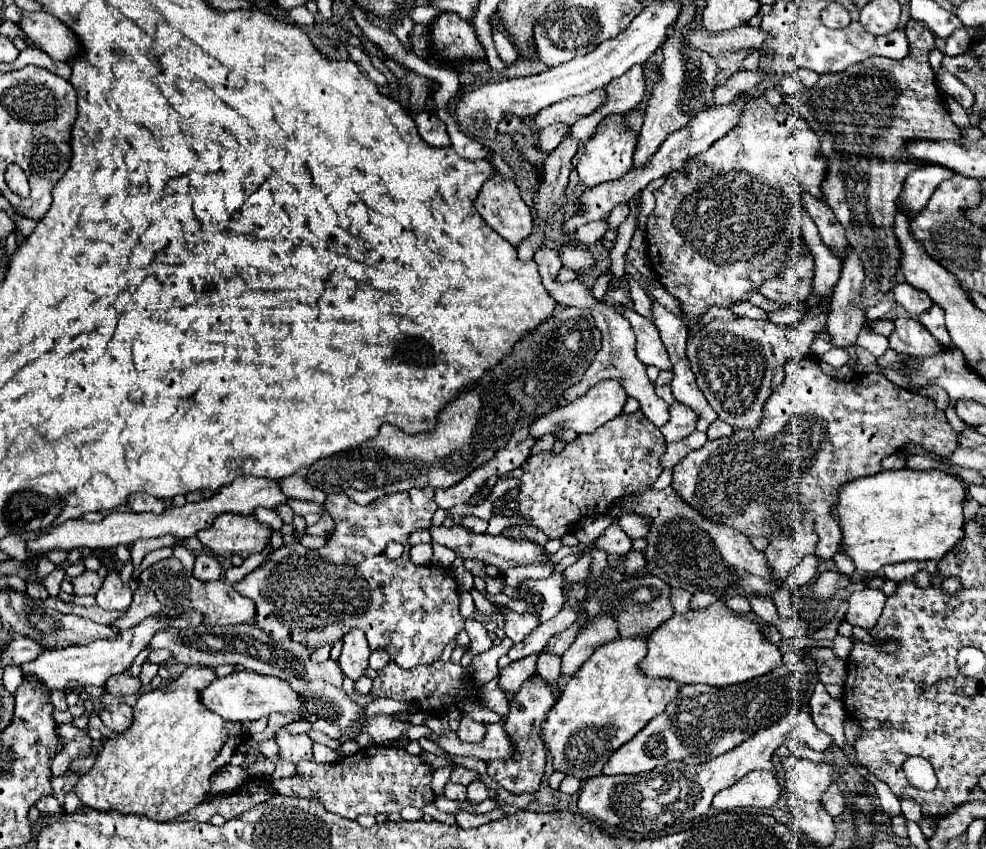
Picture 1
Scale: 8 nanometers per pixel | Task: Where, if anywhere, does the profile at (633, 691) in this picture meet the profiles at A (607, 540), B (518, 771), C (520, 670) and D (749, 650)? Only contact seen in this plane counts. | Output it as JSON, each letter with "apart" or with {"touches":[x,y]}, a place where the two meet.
{"A":"apart","B":{"touches":[546,716]},"C":"apart","D":{"touches":[646,674]}}

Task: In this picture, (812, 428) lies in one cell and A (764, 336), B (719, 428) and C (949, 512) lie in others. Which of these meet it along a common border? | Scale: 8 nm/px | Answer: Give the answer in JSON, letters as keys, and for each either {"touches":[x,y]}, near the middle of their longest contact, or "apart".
{"A":{"touches":[771,394]},"B":{"touches":[721,437]},"C":{"touches":[835,502]}}

